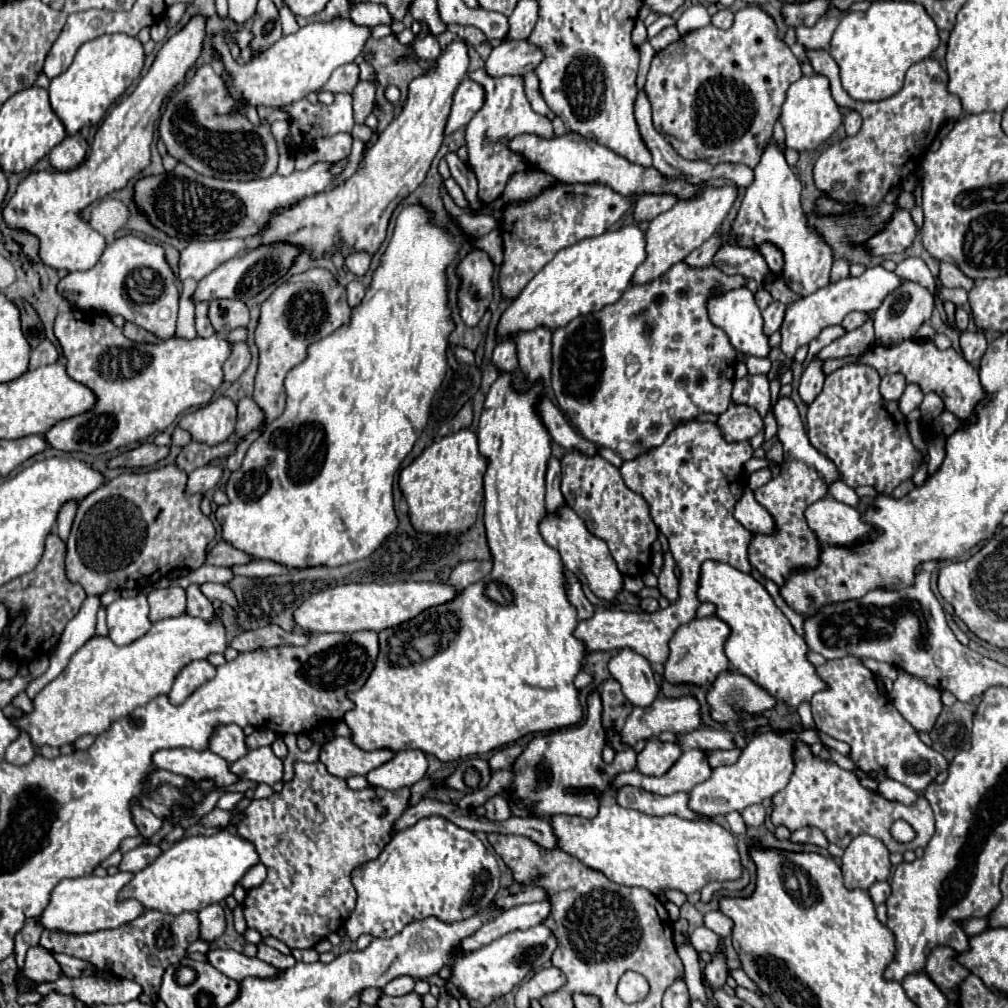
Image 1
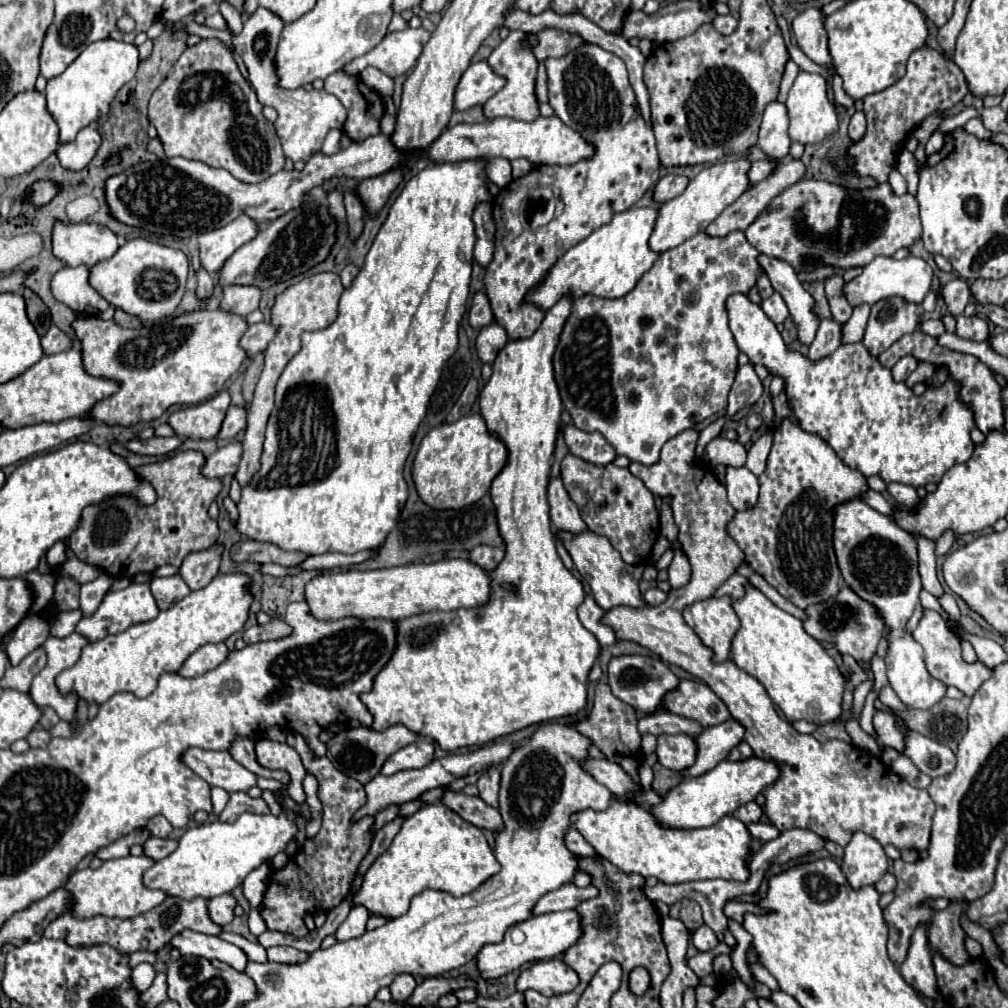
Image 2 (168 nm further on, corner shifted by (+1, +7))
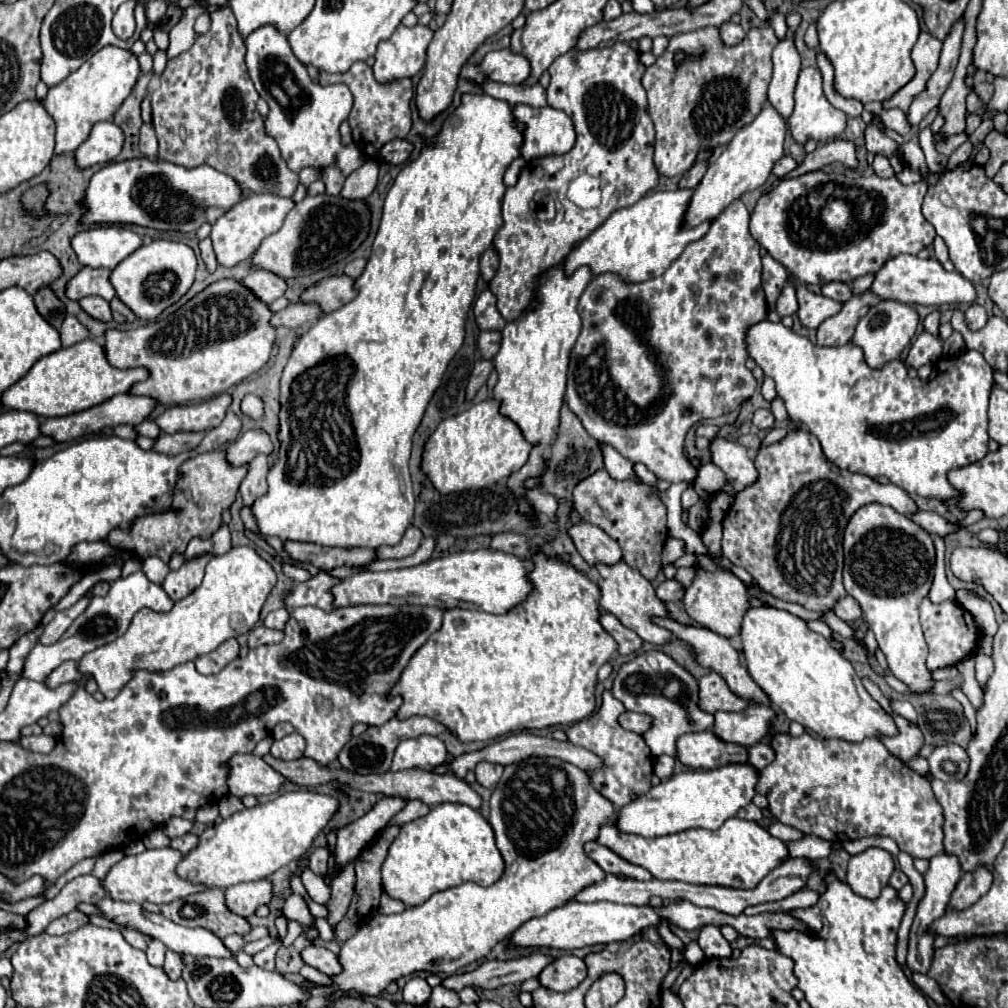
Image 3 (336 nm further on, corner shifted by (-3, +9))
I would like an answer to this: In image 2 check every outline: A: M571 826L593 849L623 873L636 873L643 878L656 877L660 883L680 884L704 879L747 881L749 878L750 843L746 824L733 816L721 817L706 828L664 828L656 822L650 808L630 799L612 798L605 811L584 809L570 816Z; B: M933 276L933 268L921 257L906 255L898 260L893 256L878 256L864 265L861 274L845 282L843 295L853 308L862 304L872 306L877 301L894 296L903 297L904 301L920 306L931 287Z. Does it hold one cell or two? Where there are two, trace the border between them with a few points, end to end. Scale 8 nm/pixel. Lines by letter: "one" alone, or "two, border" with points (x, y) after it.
A: one
B: one

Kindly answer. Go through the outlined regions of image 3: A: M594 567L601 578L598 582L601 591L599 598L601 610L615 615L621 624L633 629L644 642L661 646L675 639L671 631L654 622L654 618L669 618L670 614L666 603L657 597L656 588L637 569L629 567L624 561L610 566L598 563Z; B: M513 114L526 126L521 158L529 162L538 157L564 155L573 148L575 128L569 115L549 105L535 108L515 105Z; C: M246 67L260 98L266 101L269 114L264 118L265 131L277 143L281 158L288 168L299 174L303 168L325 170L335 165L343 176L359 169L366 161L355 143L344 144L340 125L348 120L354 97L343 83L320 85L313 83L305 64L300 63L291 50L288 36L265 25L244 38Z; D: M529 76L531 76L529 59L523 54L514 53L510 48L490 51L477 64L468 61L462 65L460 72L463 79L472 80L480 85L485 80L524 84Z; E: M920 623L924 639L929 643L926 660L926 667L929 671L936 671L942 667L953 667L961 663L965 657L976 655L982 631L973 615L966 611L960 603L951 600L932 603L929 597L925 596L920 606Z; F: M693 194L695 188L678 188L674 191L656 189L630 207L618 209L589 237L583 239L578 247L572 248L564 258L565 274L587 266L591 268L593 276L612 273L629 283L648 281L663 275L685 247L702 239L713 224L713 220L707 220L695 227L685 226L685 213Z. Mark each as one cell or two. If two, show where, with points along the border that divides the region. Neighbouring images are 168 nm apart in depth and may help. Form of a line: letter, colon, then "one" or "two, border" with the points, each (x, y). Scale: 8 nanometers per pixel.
A: one
B: one
C: one
D: one
E: one
F: one

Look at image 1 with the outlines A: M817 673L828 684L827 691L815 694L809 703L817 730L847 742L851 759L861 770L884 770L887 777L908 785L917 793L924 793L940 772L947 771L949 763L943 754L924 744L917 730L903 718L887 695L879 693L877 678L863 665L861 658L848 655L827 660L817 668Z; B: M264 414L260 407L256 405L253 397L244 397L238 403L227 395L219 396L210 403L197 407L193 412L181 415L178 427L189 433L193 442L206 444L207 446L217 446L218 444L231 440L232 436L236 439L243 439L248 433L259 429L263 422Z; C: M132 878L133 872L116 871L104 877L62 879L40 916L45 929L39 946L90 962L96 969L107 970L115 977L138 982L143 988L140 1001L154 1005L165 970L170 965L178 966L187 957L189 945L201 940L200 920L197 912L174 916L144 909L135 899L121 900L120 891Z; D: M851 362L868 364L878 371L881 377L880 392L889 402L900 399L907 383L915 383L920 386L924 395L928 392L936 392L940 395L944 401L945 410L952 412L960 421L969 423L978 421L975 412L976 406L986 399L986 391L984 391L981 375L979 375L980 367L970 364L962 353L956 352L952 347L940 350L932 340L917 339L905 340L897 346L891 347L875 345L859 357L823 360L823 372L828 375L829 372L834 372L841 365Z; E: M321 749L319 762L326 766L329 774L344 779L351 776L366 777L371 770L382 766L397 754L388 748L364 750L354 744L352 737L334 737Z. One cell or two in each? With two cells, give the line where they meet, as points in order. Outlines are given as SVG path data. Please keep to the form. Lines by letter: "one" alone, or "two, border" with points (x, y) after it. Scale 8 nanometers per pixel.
A: one
B: two, border (237, 403), (235, 419), (233, 435)
C: two, border (145, 909), (137, 917), (118, 927), (85, 933), (45, 929)
D: two, border (881, 377), (899, 372), (904, 376), (906, 383)
E: one

